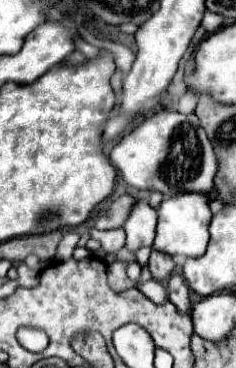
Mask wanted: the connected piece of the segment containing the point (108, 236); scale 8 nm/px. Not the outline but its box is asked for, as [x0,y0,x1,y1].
[90,229,124,253]

